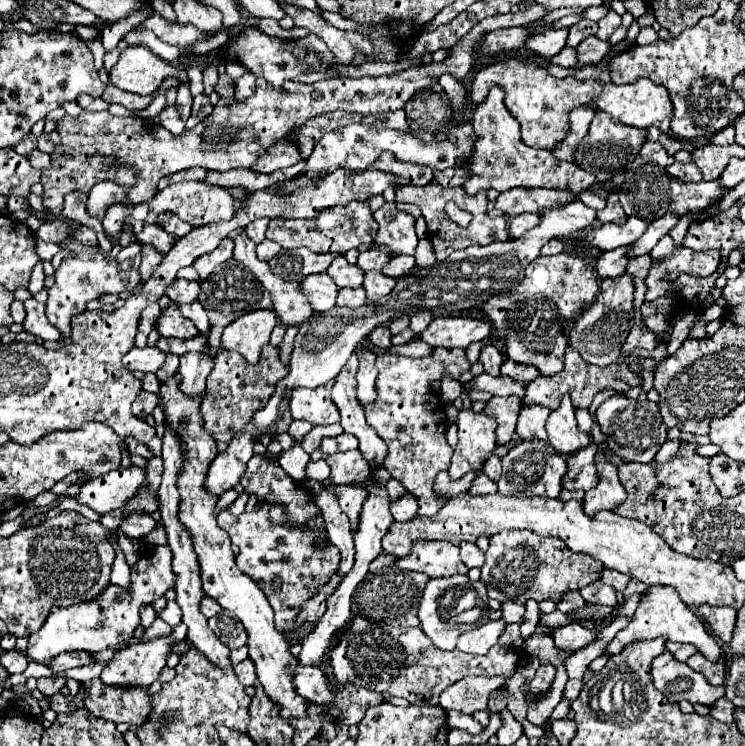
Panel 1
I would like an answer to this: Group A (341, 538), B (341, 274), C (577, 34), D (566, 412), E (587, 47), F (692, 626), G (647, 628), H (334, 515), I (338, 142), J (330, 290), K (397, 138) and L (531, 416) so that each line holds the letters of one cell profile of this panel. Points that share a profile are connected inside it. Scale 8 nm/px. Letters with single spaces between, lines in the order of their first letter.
A H
B
C
D
E
F G
I K
J
L

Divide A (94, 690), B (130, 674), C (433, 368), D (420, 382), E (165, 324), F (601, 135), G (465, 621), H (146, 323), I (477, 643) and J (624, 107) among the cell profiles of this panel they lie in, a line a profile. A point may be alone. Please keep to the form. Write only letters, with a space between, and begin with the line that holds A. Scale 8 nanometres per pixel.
A
B
C D
E
F
G
H
I
J

